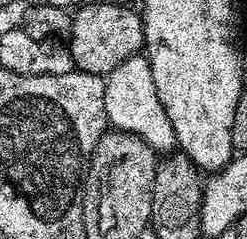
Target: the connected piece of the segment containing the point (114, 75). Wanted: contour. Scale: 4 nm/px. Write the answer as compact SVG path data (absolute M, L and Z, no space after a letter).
M146 56L130 57L125 63L113 67L113 71L106 74L105 80L105 115L108 122L116 130L139 136L157 154L170 154L176 148L173 123L169 123L165 107L161 107L161 99L153 83L153 71Z

